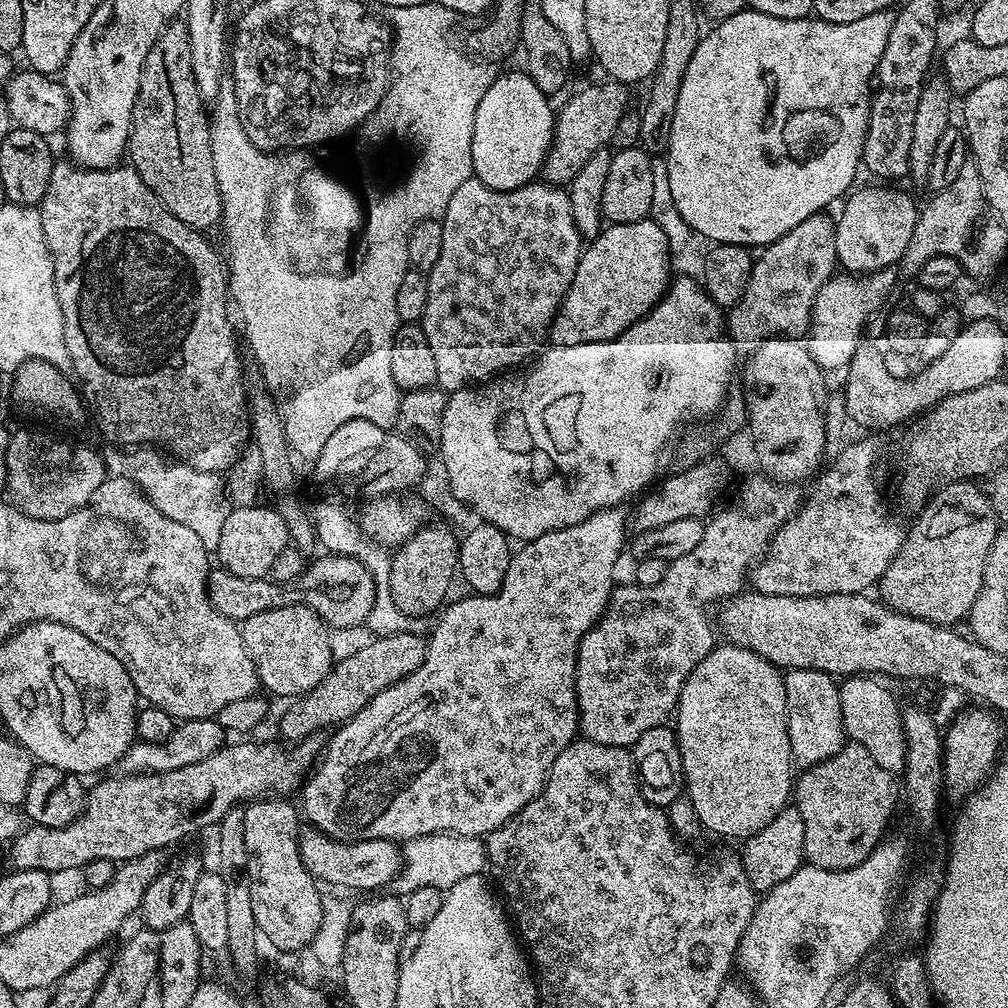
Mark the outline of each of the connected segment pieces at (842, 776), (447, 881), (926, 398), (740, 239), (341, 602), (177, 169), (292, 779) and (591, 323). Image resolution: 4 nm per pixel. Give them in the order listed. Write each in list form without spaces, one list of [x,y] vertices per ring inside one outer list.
[[[845,743],[826,762],[803,769],[794,780],[794,807],[806,826],[804,858],[827,872],[850,870],[885,839],[888,819],[896,808],[898,784],[893,773],[882,770],[866,746]]]
[[[435,832],[407,841],[402,848],[402,864],[399,876],[394,881],[397,893],[407,894],[418,886],[434,886],[447,890],[462,878],[479,876],[486,868],[486,844],[475,836],[459,836],[453,832]]]
[[[988,318],[965,323],[961,327],[958,337],[954,338],[953,344],[942,354],[941,358],[929,361],[924,369],[920,371],[917,369],[906,379],[893,378],[890,373],[886,372],[881,349],[861,344],[855,350],[854,358],[851,359],[844,372],[846,382],[842,395],[849,421],[853,425],[856,424],[870,430],[894,428],[918,413],[921,415],[929,411],[948,396],[978,389],[987,382],[999,379],[1001,373],[999,371],[1004,364],[1004,338],[998,325],[1000,324],[995,319]]]
[[[745,10],[719,21],[709,36],[708,33],[701,35],[698,50],[694,50],[686,66],[682,86],[678,90],[678,110],[674,110],[670,126],[670,146],[666,153],[674,205],[697,237],[705,236],[712,244],[767,246],[782,238],[782,234],[790,234],[790,230],[794,230],[798,222],[806,222],[806,218],[810,218],[815,212],[825,211],[829,207],[827,204],[834,203],[841,195],[840,200],[856,184],[856,171],[861,171],[864,158],[864,139],[868,129],[876,68],[880,64],[882,50],[886,50],[895,17],[895,11],[889,10],[866,14],[866,18],[858,18],[858,22],[835,24],[819,18],[770,18],[770,14]]]
[[[323,554],[316,561],[309,563],[300,575],[300,579],[292,584],[278,584],[271,578],[259,576],[258,578],[238,578],[238,574],[230,574],[230,570],[219,566],[213,567],[208,574],[208,597],[220,614],[231,620],[243,622],[254,618],[254,614],[262,614],[262,610],[278,610],[282,606],[302,604],[314,609],[329,629],[356,628],[367,625],[368,614],[376,602],[376,583],[368,572],[368,567],[361,560],[355,560],[353,556],[337,556],[335,554]]]
[[[183,22],[167,24],[154,46],[150,46],[150,54],[146,54],[144,59],[138,98],[132,111],[132,132],[128,136],[126,156],[142,182],[146,182],[151,192],[164,203],[166,210],[170,210],[170,214],[174,214],[178,222],[186,222],[186,226],[197,230],[209,230],[215,224],[217,227],[222,220],[218,178],[214,178],[212,165],[209,123],[206,102],[198,94],[198,86],[194,82],[194,66],[190,66],[188,25]]]
[[[316,738],[301,740],[293,747],[296,748],[293,752],[283,752],[276,744],[229,743],[210,754],[210,758],[202,758],[202,762],[194,762],[194,766],[182,766],[182,770],[143,772],[137,776],[119,774],[120,776],[112,776],[109,780],[100,780],[93,788],[91,785],[87,789],[84,813],[79,818],[61,828],[37,824],[25,827],[7,845],[8,860],[15,870],[42,870],[57,874],[56,872],[68,872],[71,868],[83,870],[98,858],[123,862],[138,858],[155,848],[171,849],[172,844],[186,839],[191,832],[208,828],[211,824],[212,827],[219,825],[223,816],[234,807],[244,806],[261,798],[272,798],[277,794],[292,794],[288,792],[294,791],[296,787],[297,791],[310,765],[321,751],[322,744],[318,741]]]
[[[649,218],[608,224],[581,251],[578,270],[552,320],[550,340],[555,346],[582,346],[613,340],[642,319],[664,297],[670,283],[670,249],[662,227]]]

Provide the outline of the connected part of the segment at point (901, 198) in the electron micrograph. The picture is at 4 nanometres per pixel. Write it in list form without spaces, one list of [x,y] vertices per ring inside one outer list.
[[[877,185],[855,189],[845,199],[847,202],[836,218],[837,263],[850,274],[867,274],[897,265],[917,224],[920,208],[908,193],[896,189],[899,188],[896,186]]]

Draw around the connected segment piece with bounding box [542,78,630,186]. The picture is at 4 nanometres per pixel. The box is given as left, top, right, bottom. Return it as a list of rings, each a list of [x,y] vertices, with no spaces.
[[[611,78],[603,81],[605,84],[592,84],[581,92],[576,92],[564,105],[559,105],[556,112],[556,125],[552,131],[552,144],[544,159],[542,176],[553,186],[571,184],[574,174],[586,166],[586,162],[595,152],[601,151],[611,141],[618,122],[629,111],[629,85],[621,84]]]

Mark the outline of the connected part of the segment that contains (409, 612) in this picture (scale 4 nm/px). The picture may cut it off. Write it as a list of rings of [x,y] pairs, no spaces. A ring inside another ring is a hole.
[[[429,522],[418,529],[406,543],[399,545],[391,553],[391,558],[388,589],[394,598],[394,606],[398,606],[406,618],[428,616],[449,599],[448,591],[451,590],[452,583],[458,580],[460,540],[446,525]]]

